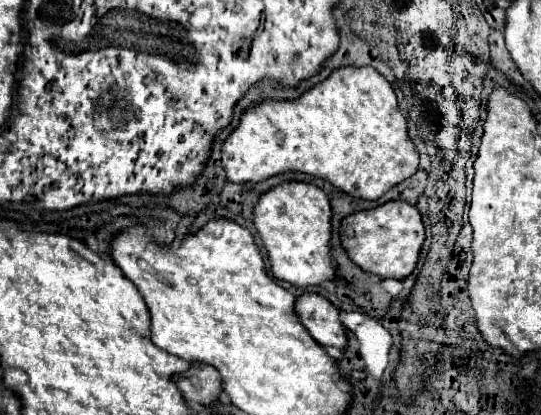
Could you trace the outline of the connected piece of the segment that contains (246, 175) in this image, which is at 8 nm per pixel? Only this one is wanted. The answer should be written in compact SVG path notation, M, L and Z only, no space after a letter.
M348 65L332 71L328 79L316 83L298 99L262 99L250 105L222 145L222 167L234 183L262 181L270 175L300 171L326 179L354 197L378 199L392 185L418 171L418 153L408 139L406 119L398 109L392 85L374 67Z

